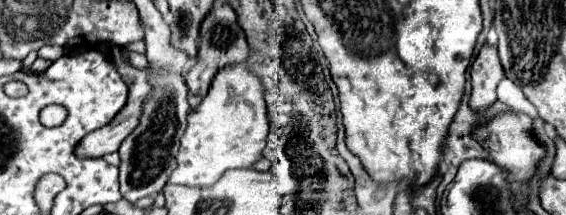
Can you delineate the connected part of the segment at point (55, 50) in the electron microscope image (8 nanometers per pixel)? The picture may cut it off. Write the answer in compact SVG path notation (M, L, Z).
M48 45L48 47L42 47L40 51L38 51L38 57L42 57L42 59L50 59L50 61L56 61L56 59L60 59L63 55L63 47L56 45Z

